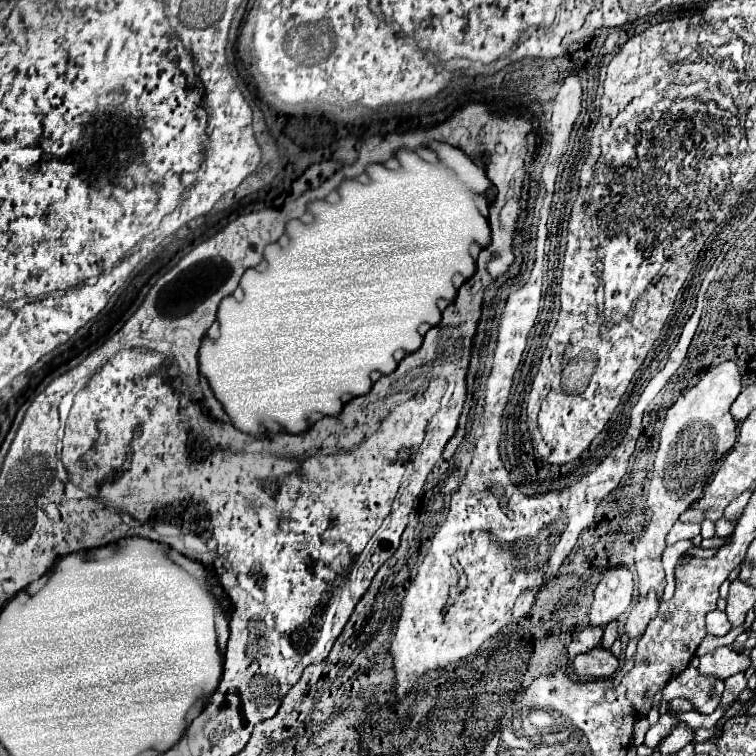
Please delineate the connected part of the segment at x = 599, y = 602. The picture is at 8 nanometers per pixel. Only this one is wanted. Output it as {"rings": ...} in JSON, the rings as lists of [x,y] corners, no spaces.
{"rings":[[[625,568],[607,570],[605,576],[601,578],[601,582],[597,584],[593,596],[595,596],[595,600],[593,600],[591,612],[589,612],[591,626],[607,626],[609,622],[617,620],[623,612],[627,612],[629,606],[631,606],[631,598],[633,598],[633,578],[631,578],[631,574]]]}

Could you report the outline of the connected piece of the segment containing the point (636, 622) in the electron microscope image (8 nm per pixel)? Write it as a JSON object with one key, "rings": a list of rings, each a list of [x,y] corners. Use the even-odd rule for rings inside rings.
{"rings":[[[649,592],[645,598],[639,598],[639,602],[633,606],[625,622],[625,632],[629,638],[639,638],[645,632],[651,618],[657,616],[657,606],[659,606],[659,600],[655,592]]]}

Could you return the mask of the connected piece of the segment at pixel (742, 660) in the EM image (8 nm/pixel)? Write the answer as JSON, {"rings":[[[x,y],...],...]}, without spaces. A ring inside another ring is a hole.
{"rings":[[[727,646],[717,648],[711,654],[705,654],[699,658],[699,672],[707,676],[715,676],[719,680],[725,680],[737,672],[745,672],[749,668],[749,654],[735,652]]]}

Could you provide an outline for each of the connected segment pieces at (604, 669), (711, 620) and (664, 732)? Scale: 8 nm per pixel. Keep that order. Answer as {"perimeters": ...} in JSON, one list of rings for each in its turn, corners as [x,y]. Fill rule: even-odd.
{"perimeters":[[[[601,646],[575,656],[573,664],[575,664],[575,674],[583,680],[595,680],[595,678],[609,678],[619,662],[615,664],[615,656],[609,650],[603,650]]],[[[713,610],[707,614],[707,634],[713,636],[725,636],[731,630],[731,622],[727,620],[727,614],[721,610]]],[[[665,713],[660,715],[659,721],[650,727],[646,733],[644,743],[649,748],[657,748],[661,742],[676,725],[677,715]]]]}

